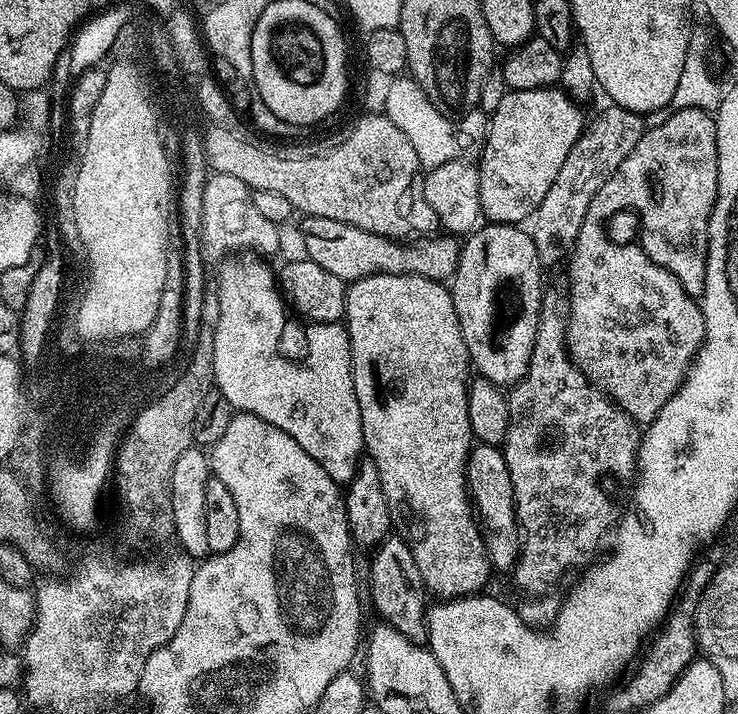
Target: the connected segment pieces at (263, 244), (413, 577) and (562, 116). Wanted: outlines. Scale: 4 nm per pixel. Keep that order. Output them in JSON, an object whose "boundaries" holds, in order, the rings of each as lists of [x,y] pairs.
{"boundaries":[[[[212,172],[205,182],[205,194],[202,197],[202,214],[200,238],[203,251],[209,257],[222,256],[229,254],[240,254],[247,250],[252,254],[264,254],[260,252],[276,252],[280,248],[281,229],[274,222],[269,222],[267,218],[255,208],[252,201],[252,189],[246,186],[246,182],[241,182],[239,178],[233,178],[231,174]]],[[[392,534],[376,545],[371,556],[372,569],[368,572],[368,584],[372,587],[372,604],[380,615],[377,617],[398,630],[398,634],[402,634],[407,640],[424,644],[428,639],[427,614],[430,600],[426,595],[422,574],[418,574],[418,566],[414,566],[414,554],[410,554],[410,546],[406,546],[404,540]]],[[[563,88],[508,90],[498,108],[490,114],[488,137],[478,157],[480,211],[493,224],[523,225],[539,208],[566,154],[578,142],[586,127],[586,115]]]]}

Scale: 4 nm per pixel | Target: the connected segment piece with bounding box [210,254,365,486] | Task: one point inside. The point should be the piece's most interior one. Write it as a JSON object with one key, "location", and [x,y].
{"location":[298,377]}

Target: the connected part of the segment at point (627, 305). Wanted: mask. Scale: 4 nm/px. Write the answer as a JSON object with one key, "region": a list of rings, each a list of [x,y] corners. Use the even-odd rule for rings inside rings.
{"region":[[[687,107],[686,110],[674,110],[669,113],[667,119],[659,121],[644,132],[642,138],[638,140],[638,145],[626,154],[626,158],[613,176],[606,182],[598,194],[594,195],[594,200],[590,203],[590,208],[582,222],[581,229],[575,238],[575,243],[571,245],[570,255],[567,257],[568,276],[572,279],[572,292],[568,296],[568,334],[566,337],[566,347],[568,355],[584,369],[588,379],[597,385],[606,396],[612,397],[617,404],[623,408],[625,414],[637,425],[647,426],[652,419],[666,406],[666,402],[680,389],[680,383],[684,381],[684,375],[688,373],[688,365],[692,363],[696,352],[704,341],[704,315],[699,303],[694,299],[699,297],[704,290],[704,275],[706,274],[706,254],[708,253],[708,223],[710,214],[714,210],[714,202],[718,194],[718,158],[717,158],[717,128],[715,117],[706,111],[698,110],[697,107]],[[616,211],[635,212],[639,220],[638,243],[628,245],[616,245],[607,237],[604,219],[614,214]]]}

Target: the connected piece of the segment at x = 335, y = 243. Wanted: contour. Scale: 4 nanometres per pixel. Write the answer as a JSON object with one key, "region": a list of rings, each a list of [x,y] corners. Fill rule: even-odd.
{"region":[[[304,216],[302,222],[303,255],[318,262],[322,270],[330,270],[330,274],[338,274],[338,278],[346,282],[361,280],[376,272],[425,276],[444,282],[456,273],[456,264],[460,260],[461,245],[451,234],[436,234],[423,242],[401,242],[388,236],[370,234],[370,230],[358,230],[358,226],[350,226],[346,222],[334,222],[334,218]]]}

